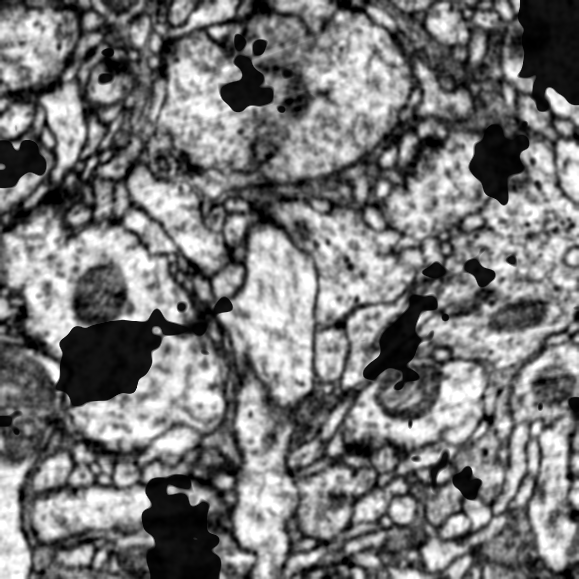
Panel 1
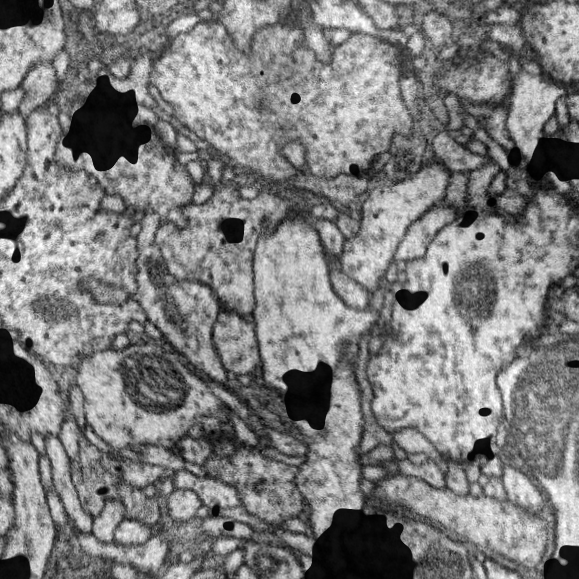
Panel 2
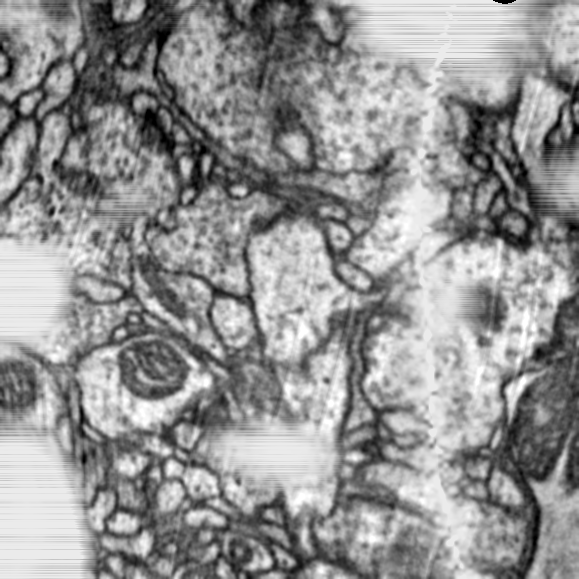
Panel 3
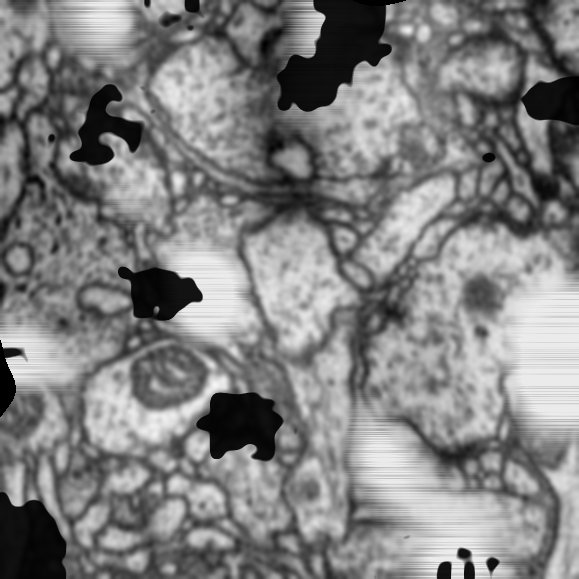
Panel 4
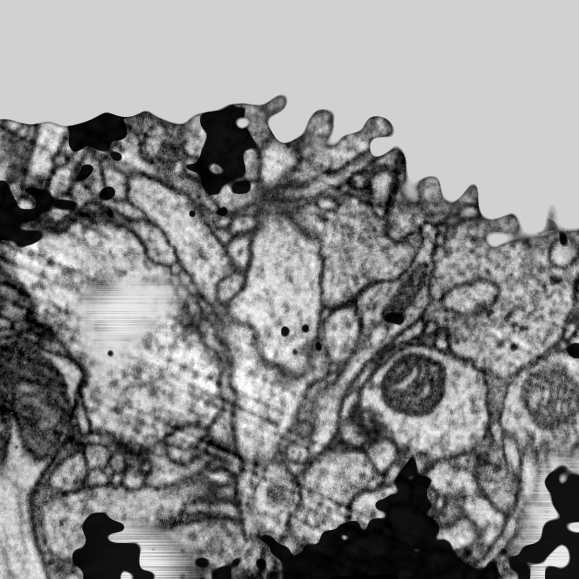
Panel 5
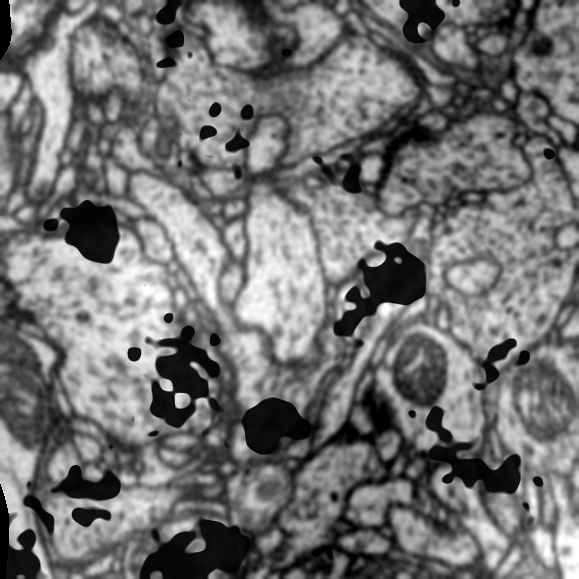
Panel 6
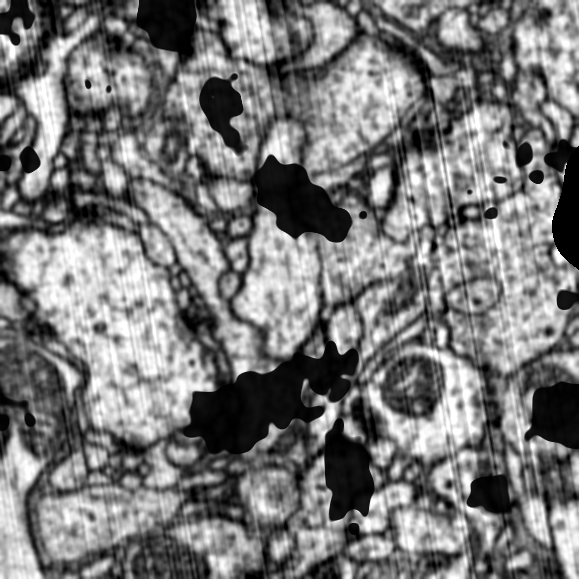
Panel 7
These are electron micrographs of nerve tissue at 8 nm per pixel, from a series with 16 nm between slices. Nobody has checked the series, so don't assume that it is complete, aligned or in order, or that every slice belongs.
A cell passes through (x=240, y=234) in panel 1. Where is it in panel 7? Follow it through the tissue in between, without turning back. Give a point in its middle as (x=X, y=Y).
(x=237, y=252)

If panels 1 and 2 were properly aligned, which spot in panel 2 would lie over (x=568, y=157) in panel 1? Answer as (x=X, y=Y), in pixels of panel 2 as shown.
(x=12, y=131)

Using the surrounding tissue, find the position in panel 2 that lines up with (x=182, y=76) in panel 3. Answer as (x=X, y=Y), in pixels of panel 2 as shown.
(x=181, y=96)

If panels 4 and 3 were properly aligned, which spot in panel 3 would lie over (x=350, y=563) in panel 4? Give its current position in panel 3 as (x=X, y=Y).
(x=336, y=536)

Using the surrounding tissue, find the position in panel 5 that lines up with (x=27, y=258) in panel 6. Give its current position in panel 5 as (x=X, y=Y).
(x=34, y=257)

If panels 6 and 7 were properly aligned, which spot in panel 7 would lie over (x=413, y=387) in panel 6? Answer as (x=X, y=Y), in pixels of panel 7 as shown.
(x=405, y=401)

